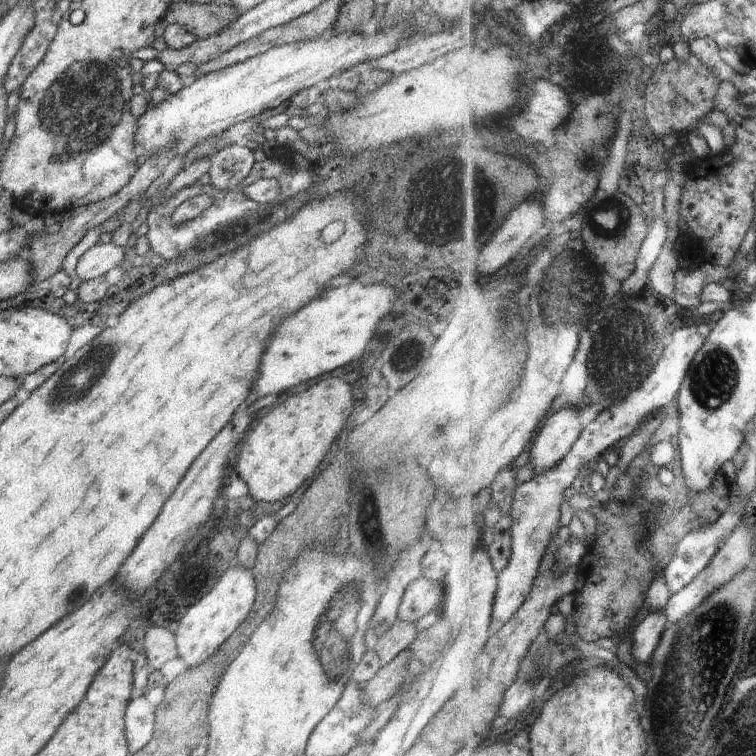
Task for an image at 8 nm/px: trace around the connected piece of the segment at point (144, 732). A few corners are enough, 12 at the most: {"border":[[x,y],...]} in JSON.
{"border":[[143,695],[125,710],[129,752],[152,740],[154,706]]}

